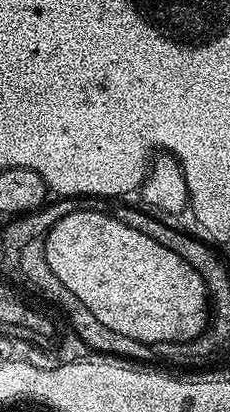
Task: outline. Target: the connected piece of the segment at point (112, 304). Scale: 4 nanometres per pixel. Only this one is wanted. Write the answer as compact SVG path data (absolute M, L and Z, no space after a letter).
M67 211L62 220L50 228L44 236L47 265L59 281L71 290L96 319L103 321L108 329L115 329L123 337L131 337L136 343L186 343L198 339L211 318L211 300L203 277L179 257L167 245L159 245L155 237L123 225L112 213L106 211Z

